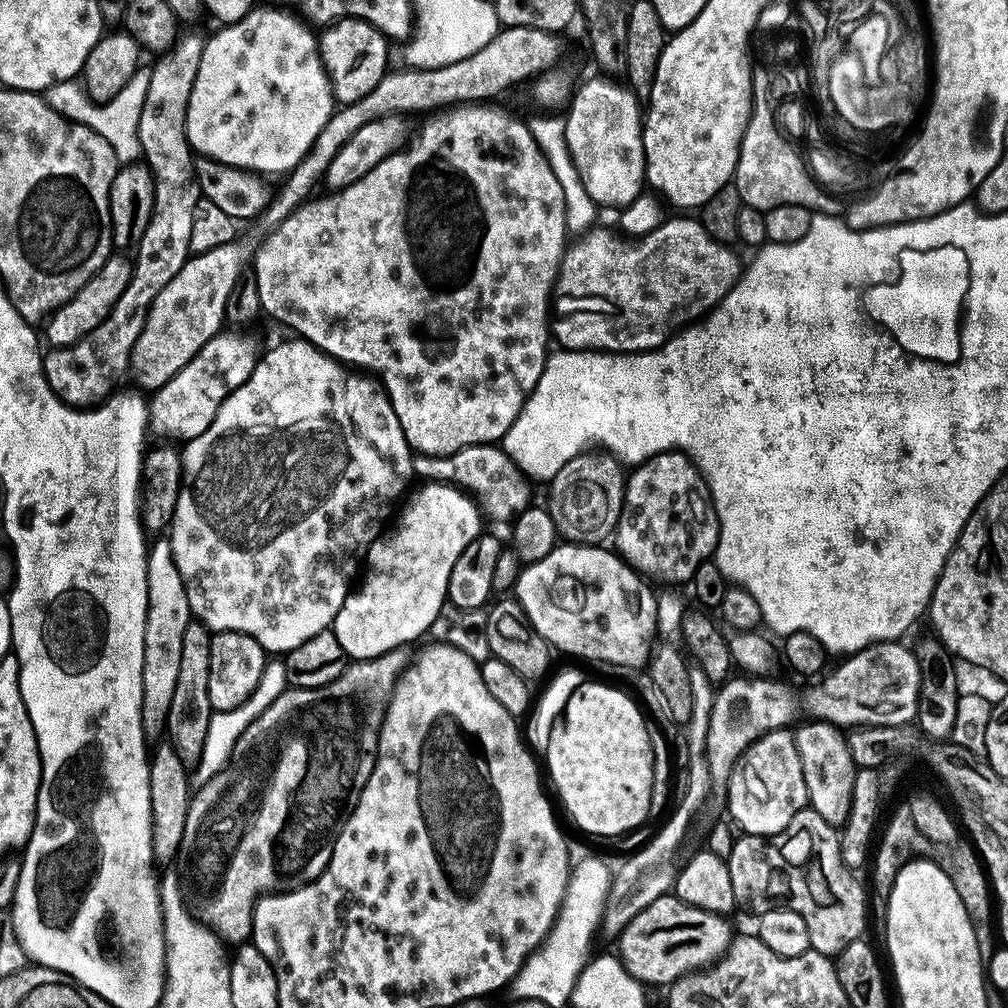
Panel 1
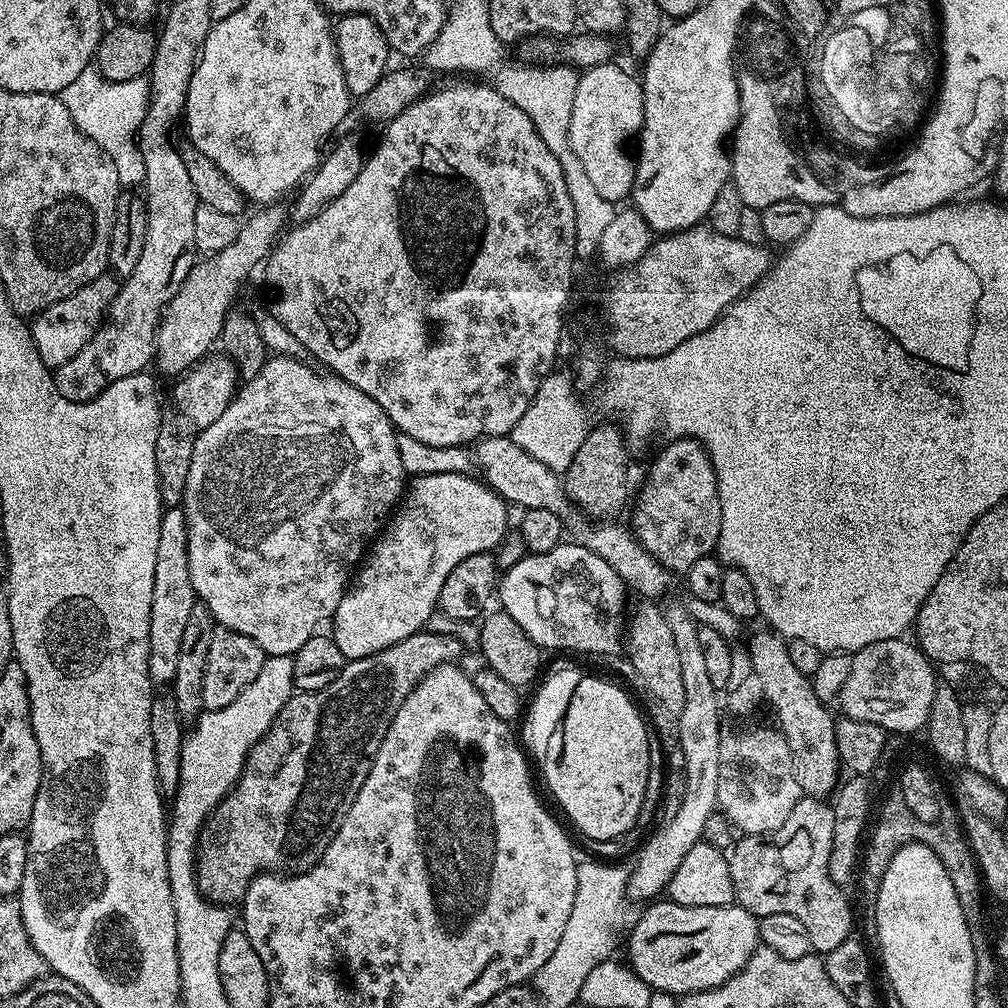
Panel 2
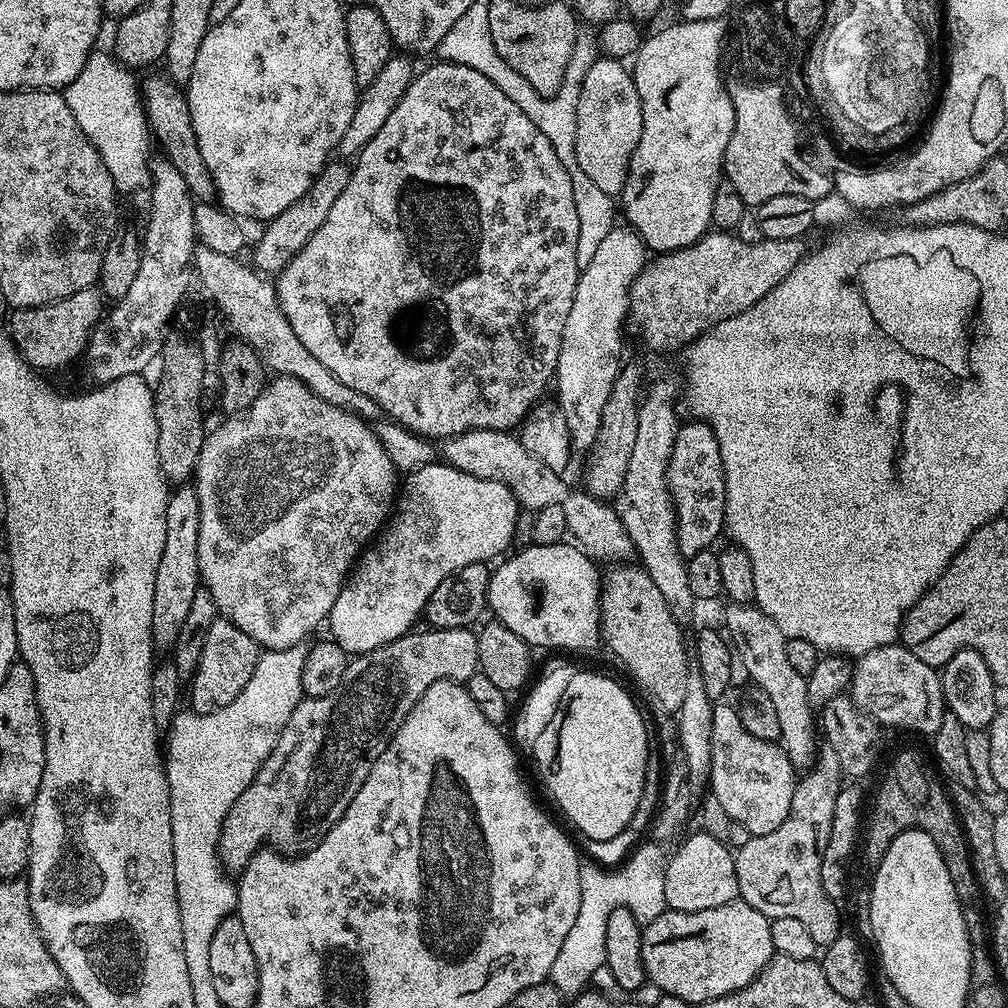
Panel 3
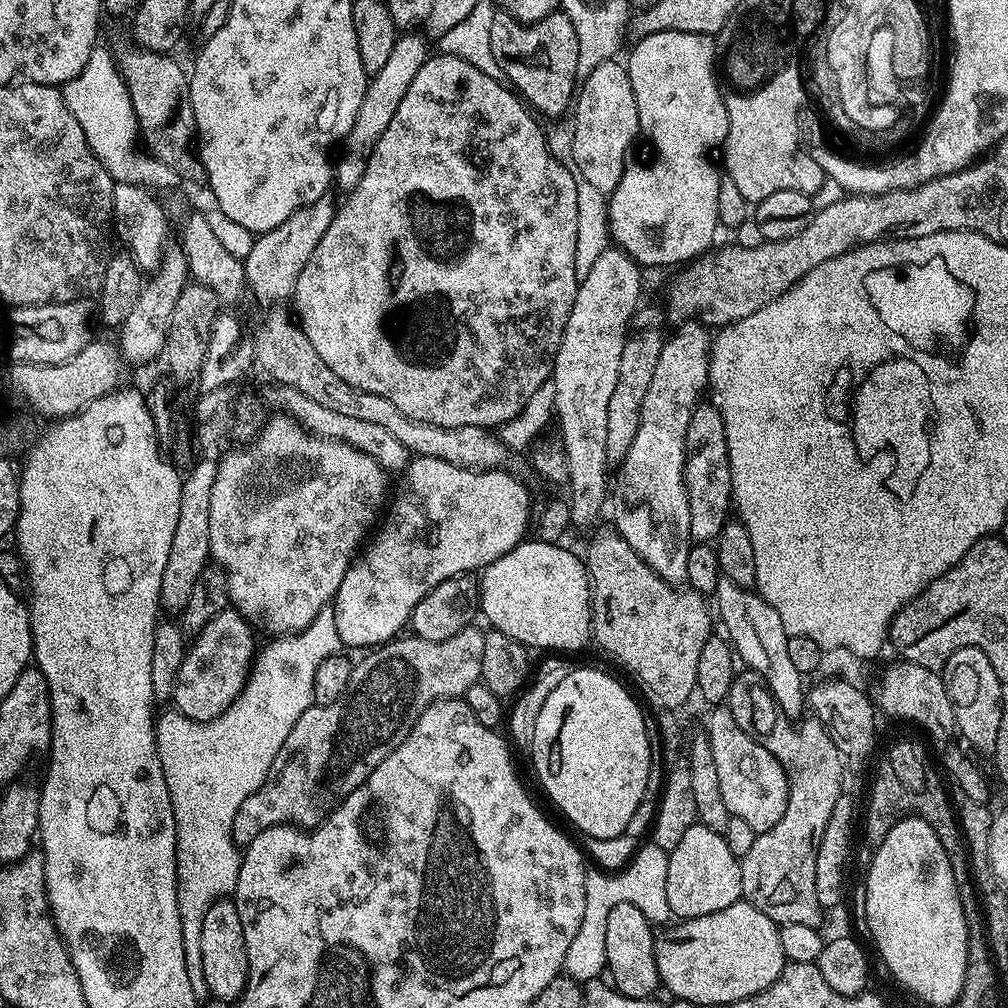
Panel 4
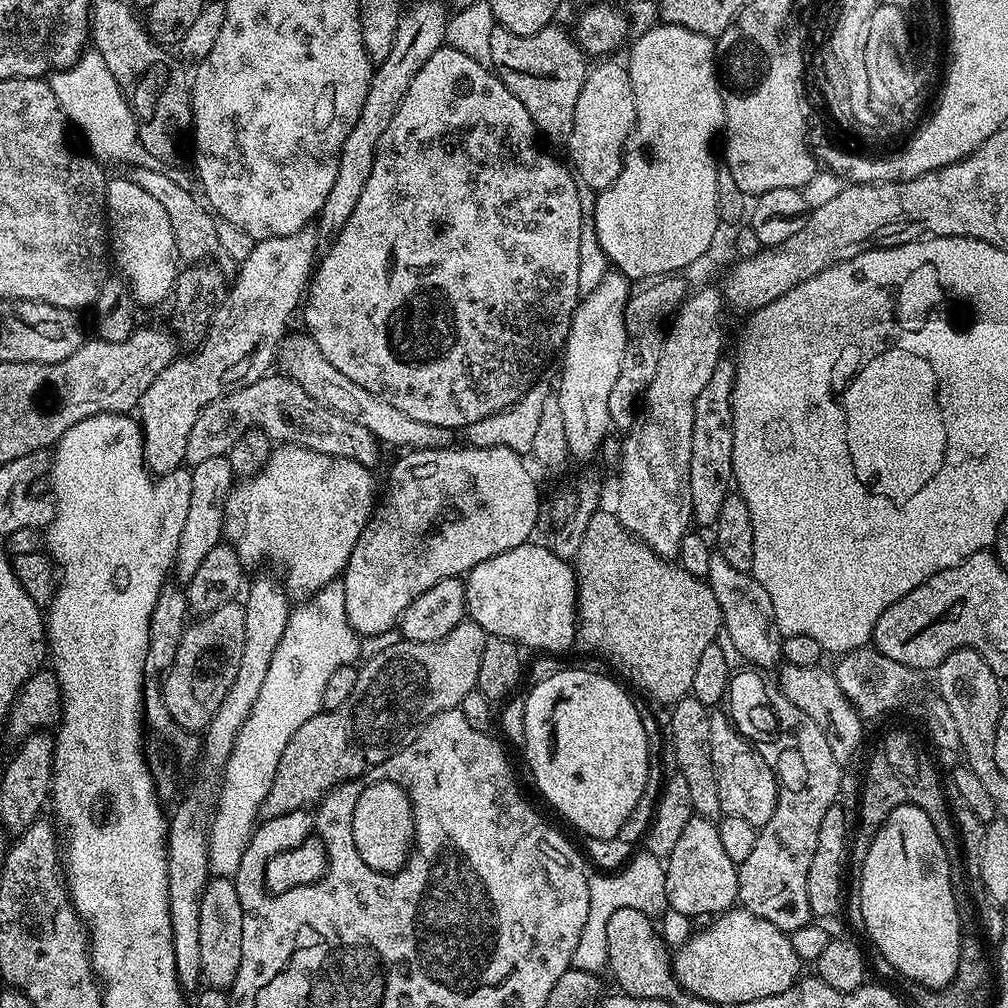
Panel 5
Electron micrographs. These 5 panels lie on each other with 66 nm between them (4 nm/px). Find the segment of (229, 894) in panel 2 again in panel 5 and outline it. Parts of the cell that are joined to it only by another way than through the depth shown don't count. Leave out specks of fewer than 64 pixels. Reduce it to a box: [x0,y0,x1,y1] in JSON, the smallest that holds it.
[260,641,452,818]

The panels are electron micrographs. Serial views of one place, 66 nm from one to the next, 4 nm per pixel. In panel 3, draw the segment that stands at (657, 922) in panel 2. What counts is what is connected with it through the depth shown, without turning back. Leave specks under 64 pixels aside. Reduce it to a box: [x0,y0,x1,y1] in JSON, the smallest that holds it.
[639,898,774,1006]

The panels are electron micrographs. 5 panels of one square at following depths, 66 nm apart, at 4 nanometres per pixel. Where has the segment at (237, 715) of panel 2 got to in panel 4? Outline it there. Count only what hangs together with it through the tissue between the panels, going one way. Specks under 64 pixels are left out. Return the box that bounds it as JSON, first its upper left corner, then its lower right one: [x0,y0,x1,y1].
[155,607,342,838]

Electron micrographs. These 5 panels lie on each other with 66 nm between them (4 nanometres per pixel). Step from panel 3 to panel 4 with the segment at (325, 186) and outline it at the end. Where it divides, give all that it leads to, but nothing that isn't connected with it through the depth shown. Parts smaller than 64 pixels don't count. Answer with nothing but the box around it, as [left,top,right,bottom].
[244,193,336,306]

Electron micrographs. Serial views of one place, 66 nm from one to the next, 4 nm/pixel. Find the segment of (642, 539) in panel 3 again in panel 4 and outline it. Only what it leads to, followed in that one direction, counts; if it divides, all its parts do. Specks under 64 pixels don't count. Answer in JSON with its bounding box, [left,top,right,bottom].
[610,319,713,586]

